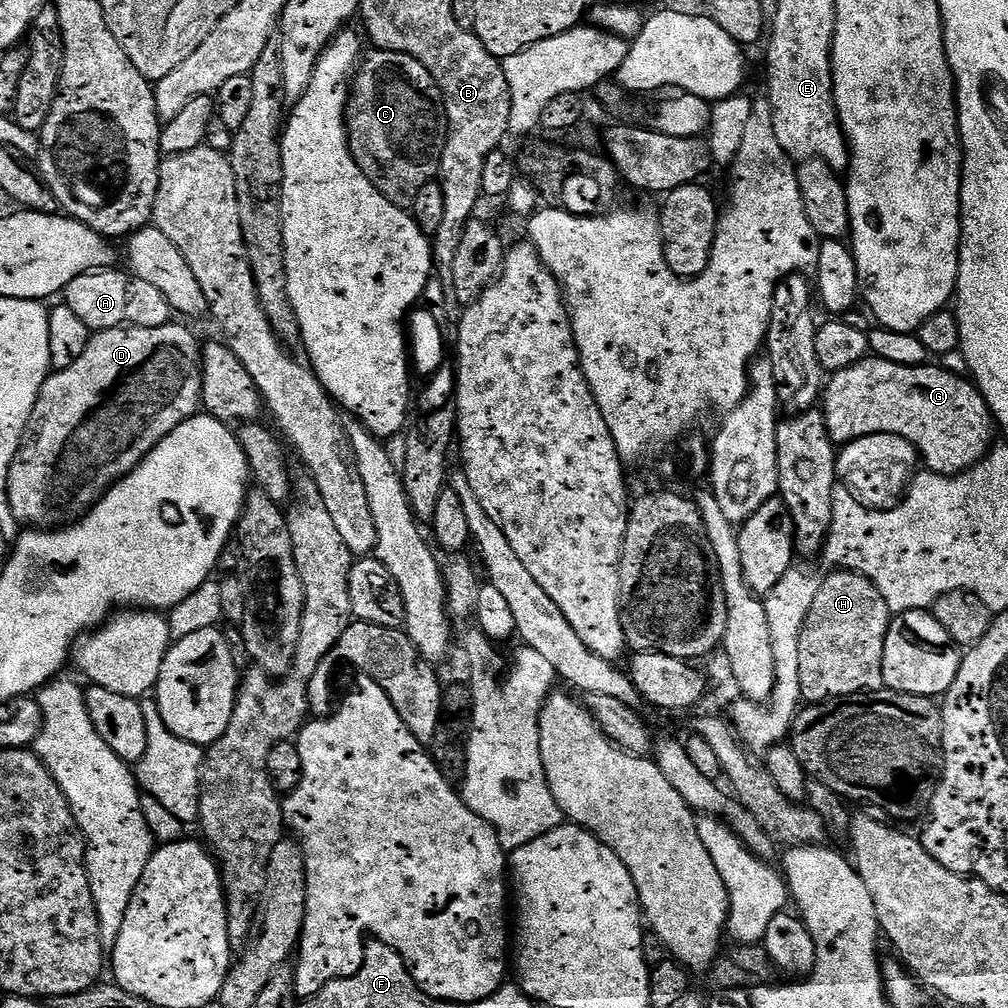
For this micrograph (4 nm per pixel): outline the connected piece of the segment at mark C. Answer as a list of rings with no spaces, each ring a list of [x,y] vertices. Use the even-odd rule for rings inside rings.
[[[404,52],[372,53],[361,59],[356,75],[350,84],[348,97],[348,149],[358,162],[362,174],[370,178],[370,182],[390,202],[405,210],[411,209],[422,188],[437,179],[442,150],[448,141],[448,115],[442,98],[442,90],[438,90],[438,82],[431,77],[430,71],[422,62],[410,58]]]

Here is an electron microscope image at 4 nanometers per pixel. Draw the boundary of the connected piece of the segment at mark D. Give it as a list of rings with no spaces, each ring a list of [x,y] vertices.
[[[176,323],[153,328],[125,326],[89,335],[82,358],[74,366],[49,375],[38,394],[24,442],[10,466],[8,505],[17,525],[55,530],[75,524],[109,488],[133,472],[162,438],[201,411],[202,344],[190,329]]]

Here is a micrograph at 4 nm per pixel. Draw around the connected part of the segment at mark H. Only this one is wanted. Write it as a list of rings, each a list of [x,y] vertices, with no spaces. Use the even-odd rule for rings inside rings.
[[[847,570],[829,571],[829,576],[825,580],[819,581],[814,602],[810,606],[810,614],[806,614],[806,622],[802,626],[802,634],[798,638],[798,682],[800,683],[800,699],[805,705],[809,704],[826,704],[829,700],[842,700],[845,696],[859,696],[865,692],[879,692],[884,688],[884,675],[882,674],[882,658],[886,650],[886,634],[888,627],[892,624],[893,613],[886,606],[886,598],[864,576],[857,572]]]

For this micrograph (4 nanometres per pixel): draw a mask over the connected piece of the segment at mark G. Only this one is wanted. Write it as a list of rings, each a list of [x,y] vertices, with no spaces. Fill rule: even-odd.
[[[865,358],[840,372],[831,373],[829,380],[832,381],[824,396],[822,392],[822,411],[833,444],[843,446],[866,434],[898,434],[910,441],[923,459],[924,456],[928,459],[926,468],[929,472],[936,472],[940,476],[957,476],[959,472],[973,468],[993,447],[992,411],[971,379],[949,372],[943,366],[932,367],[911,368],[879,358]]]

